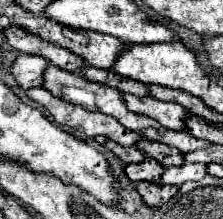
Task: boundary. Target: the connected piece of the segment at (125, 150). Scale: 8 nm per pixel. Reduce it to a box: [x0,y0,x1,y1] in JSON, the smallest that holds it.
[105,139,145,165]

